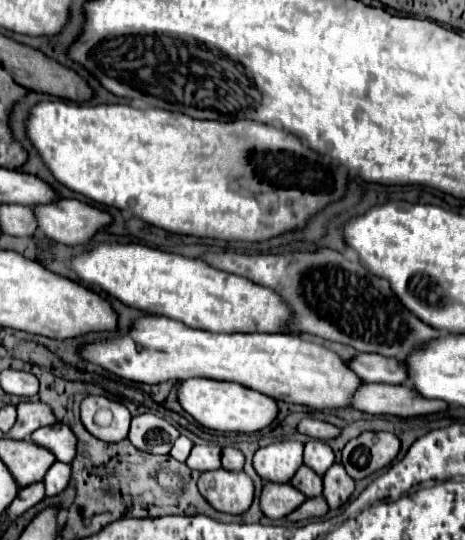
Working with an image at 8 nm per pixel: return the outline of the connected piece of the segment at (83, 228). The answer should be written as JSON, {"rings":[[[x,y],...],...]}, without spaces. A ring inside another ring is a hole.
{"rings":[[[62,198],[48,206],[32,206],[40,232],[60,244],[78,246],[94,238],[96,232],[106,228],[114,218],[90,204],[80,200]]]}

